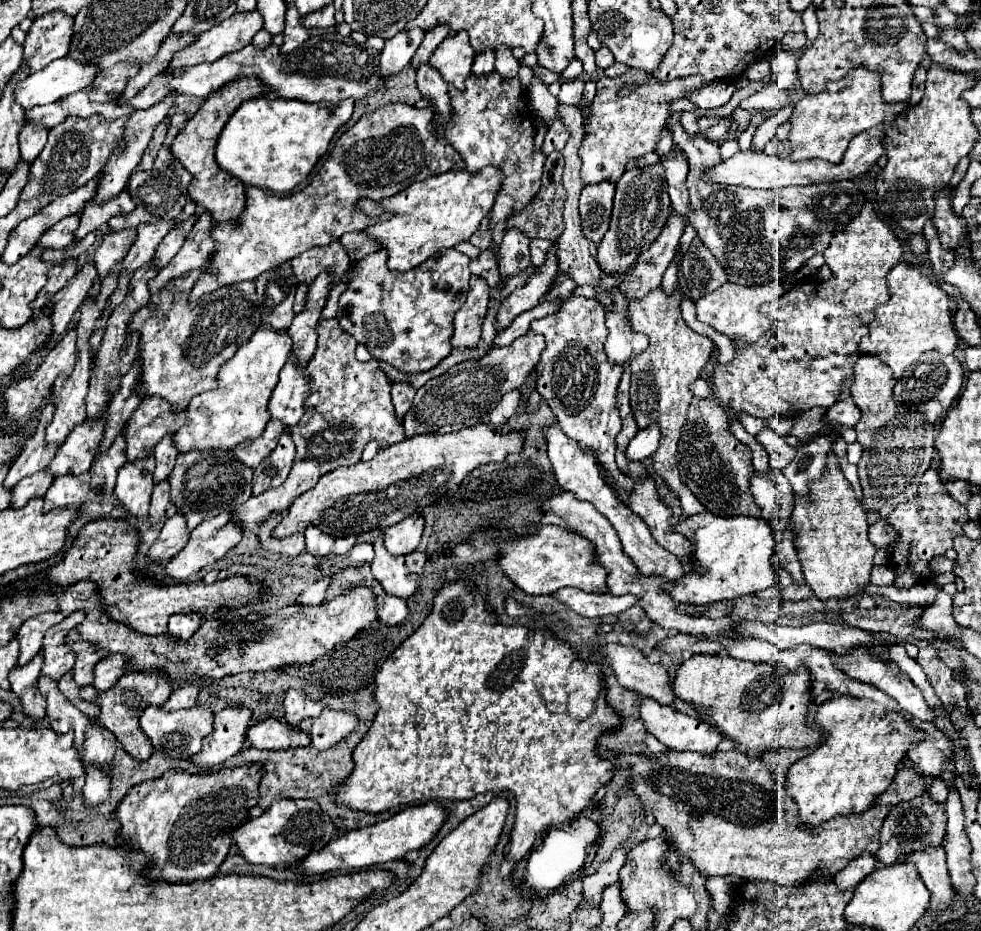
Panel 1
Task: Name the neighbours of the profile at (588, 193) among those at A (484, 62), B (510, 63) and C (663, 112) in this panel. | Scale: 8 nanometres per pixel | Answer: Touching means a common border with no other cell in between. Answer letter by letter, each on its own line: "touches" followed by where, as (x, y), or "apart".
A: apart
B: apart
C: touches (602, 180)

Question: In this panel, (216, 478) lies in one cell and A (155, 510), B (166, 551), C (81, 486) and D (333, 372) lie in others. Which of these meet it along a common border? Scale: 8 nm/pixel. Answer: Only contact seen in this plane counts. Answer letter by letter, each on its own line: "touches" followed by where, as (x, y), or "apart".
A: touches (169, 492)
B: touches (186, 519)
C: apart
D: touches (242, 503)

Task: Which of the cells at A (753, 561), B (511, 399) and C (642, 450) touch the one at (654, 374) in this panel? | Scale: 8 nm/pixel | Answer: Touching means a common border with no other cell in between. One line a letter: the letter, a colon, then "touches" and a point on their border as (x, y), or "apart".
A: touches (696, 514)
B: apart
C: touches (659, 435)

